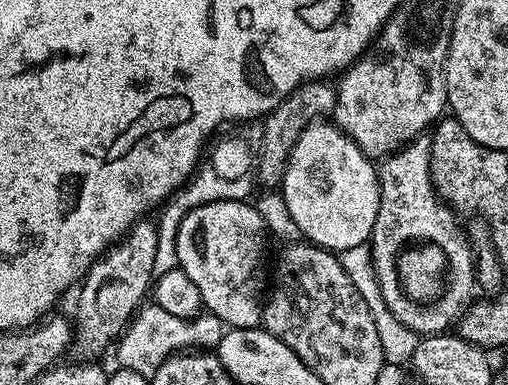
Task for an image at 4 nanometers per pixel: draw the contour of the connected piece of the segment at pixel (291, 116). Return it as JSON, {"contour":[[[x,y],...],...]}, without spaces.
{"contour":[[[315,81],[313,83],[302,83],[291,93],[287,99],[280,101],[280,105],[269,115],[265,116],[264,124],[266,128],[262,131],[262,152],[259,150],[256,155],[256,175],[258,171],[258,179],[262,183],[267,183],[267,188],[274,189],[281,184],[286,174],[286,162],[292,153],[292,145],[296,145],[296,141],[300,138],[302,130],[310,123],[325,120],[327,117],[333,116],[334,106],[338,100],[338,93],[335,84],[330,81]]]}

